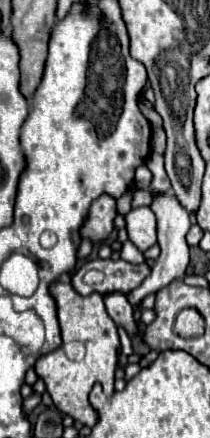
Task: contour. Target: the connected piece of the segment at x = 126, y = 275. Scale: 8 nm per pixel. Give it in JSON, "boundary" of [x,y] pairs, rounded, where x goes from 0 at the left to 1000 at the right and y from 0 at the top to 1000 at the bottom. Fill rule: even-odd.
{"boundary":[[[448,591],[400,600],[343,632],[343,651],[381,674],[429,674],[429,669],[476,669],[476,674],[514,674],[514,669],[552,669],[571,664],[581,674],[610,674],[629,660],[648,660],[714,623],[714,610],[686,605],[629,605],[590,591],[533,596],[533,591]],[[419,619],[486,619],[495,637],[476,646],[419,651],[400,642],[400,628]]]}

